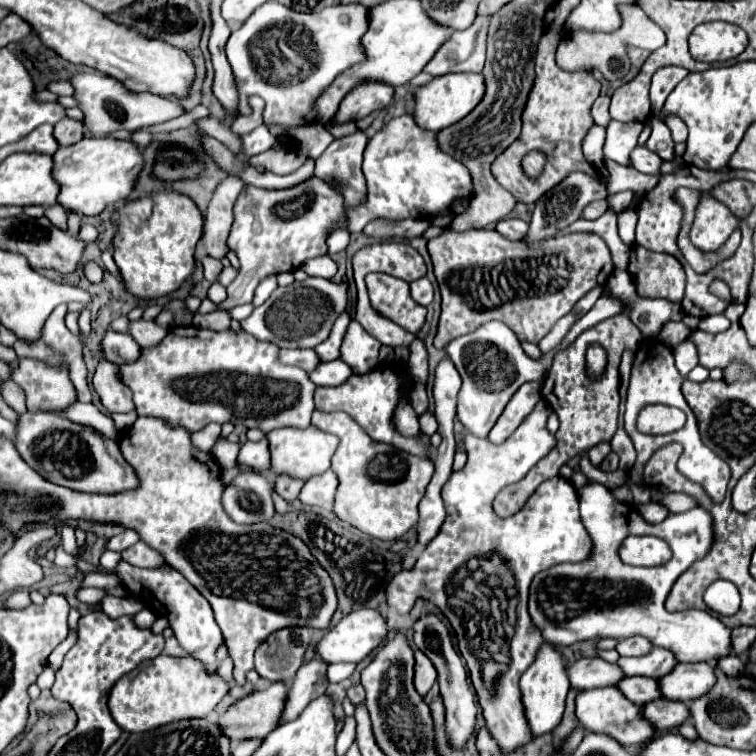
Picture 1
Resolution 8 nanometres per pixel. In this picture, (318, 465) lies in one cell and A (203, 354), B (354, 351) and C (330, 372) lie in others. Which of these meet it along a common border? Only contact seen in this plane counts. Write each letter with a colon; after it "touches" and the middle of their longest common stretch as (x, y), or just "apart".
A: touches (289, 426)
B: apart
C: apart

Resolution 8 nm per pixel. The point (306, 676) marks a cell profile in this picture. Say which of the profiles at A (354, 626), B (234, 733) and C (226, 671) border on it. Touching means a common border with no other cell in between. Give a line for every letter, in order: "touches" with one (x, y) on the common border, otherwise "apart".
A: touches (323, 659)
B: touches (285, 703)
C: apart

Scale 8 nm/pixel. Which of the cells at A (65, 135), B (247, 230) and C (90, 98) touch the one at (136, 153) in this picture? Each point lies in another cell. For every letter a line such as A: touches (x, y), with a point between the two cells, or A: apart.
A: touches (72, 144)
B: apart
C: touches (101, 136)

